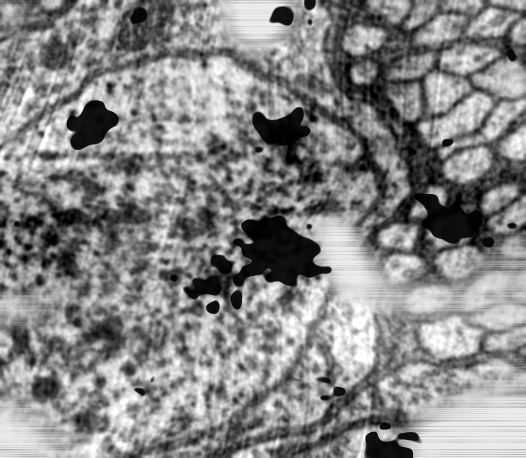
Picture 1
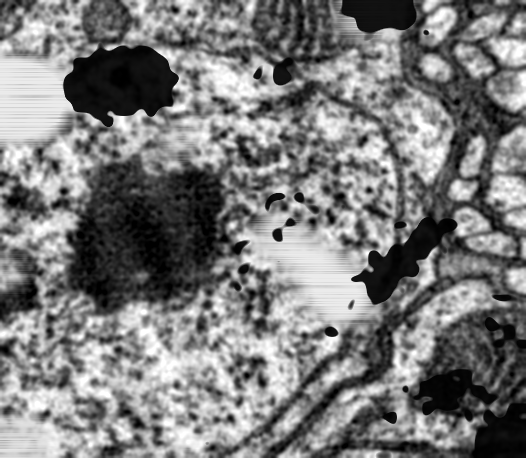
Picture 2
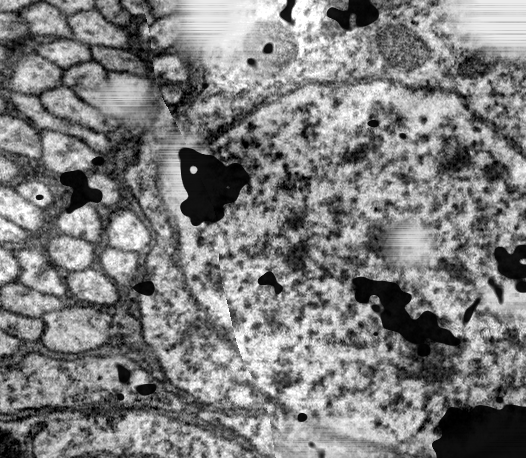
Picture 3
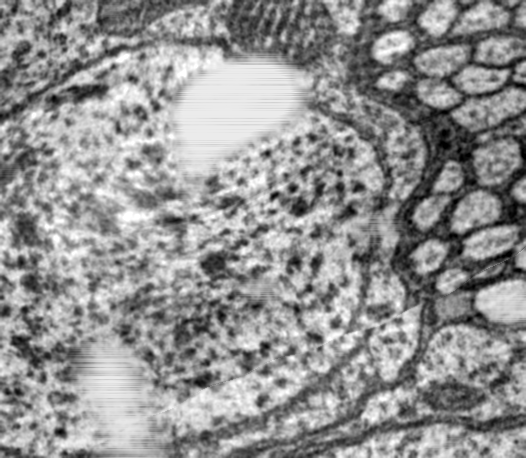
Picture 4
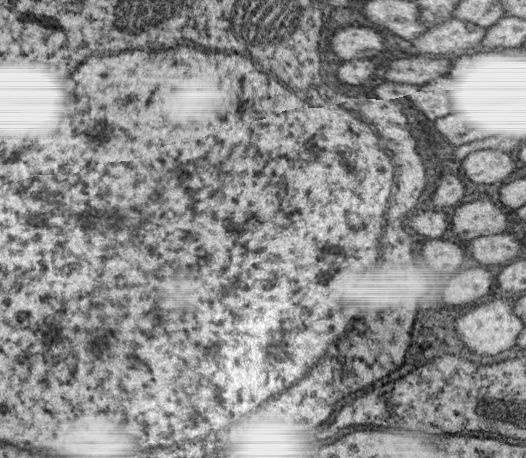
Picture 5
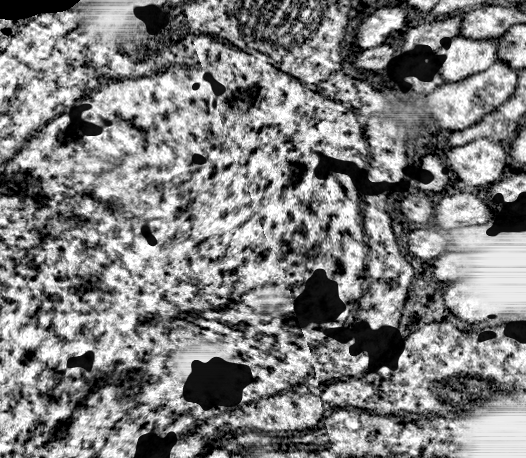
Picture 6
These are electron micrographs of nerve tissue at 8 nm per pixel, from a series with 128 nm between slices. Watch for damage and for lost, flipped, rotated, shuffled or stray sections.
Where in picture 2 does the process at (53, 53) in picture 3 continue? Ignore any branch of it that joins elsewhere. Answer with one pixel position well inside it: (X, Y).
(525, 23)

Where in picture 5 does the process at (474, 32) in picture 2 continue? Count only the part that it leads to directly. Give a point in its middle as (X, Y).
(414, 71)

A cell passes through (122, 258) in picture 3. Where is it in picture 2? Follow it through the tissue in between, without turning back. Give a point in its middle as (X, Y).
(468, 220)

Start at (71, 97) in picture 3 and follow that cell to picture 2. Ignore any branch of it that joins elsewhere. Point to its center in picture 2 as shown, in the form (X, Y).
(513, 90)

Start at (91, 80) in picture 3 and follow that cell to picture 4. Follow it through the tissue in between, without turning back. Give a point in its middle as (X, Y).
(476, 79)

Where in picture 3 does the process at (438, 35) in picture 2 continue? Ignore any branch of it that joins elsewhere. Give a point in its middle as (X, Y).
(171, 69)

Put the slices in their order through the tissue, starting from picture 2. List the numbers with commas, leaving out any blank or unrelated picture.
2, 4, 6, 5, 1, 3

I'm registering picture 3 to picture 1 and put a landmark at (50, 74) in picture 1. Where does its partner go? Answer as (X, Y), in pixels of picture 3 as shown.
(493, 80)

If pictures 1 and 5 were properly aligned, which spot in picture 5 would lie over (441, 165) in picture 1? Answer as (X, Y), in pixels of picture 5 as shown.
(451, 165)

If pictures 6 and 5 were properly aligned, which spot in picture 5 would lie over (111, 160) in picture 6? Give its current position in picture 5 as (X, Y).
(94, 129)

